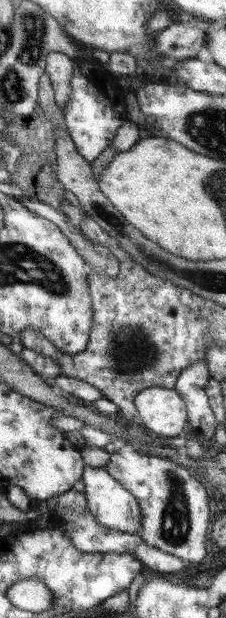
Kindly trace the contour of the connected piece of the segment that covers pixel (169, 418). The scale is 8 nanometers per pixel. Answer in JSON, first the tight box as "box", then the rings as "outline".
{"box":[135,387,189,437],"outline":[[[150,387],[135,398],[135,405],[146,429],[158,436],[178,437],[189,424],[187,402],[175,389]]]}

